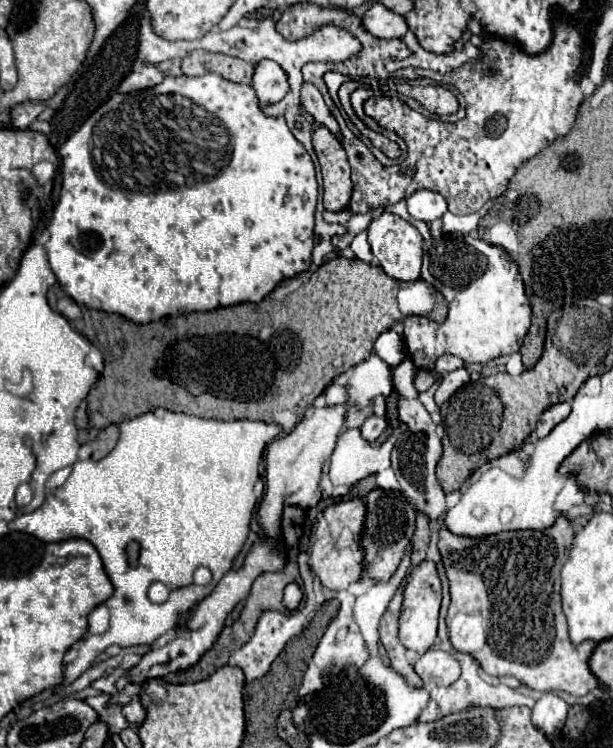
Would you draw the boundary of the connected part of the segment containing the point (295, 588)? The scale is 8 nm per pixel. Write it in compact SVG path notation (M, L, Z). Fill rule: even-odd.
M297 581L289 583L289 585L285 587L285 593L283 593L283 605L285 605L285 609L293 611L293 609L299 607L301 601L303 601L303 591L301 591L301 587L297 585Z

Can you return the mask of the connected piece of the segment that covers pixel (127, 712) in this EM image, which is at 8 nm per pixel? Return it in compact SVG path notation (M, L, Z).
M131 701L121 711L123 711L123 717L127 719L127 723L131 723L131 725L141 725L145 721L145 715L147 715L139 701Z

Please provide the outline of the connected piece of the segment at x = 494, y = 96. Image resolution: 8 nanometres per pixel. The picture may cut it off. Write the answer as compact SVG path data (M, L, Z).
M559 11L555 13L555 21L553 21L553 41L543 53L529 55L513 41L505 41L499 37L485 37L481 45L481 55L487 61L473 61L473 63L467 63L465 67L459 67L447 73L449 85L457 87L465 97L467 115L459 119L457 123L425 119L421 113L415 113L413 109L409 109L405 103L393 101L388 96L368 99L365 103L365 113L377 119L381 127L395 131L407 141L407 147L409 147L407 159L393 167L381 165L373 157L373 153L365 147L365 143L347 129L341 117L341 111L333 111L335 119L341 121L345 135L349 135L345 137L345 145L343 145L351 163L351 181L353 181L353 197L351 197L349 209L355 213L367 213L375 207L387 207L391 203L397 203L399 199L407 199L419 187L439 191L447 199L449 211L455 215L475 213L483 207L483 203L499 197L507 189L509 179L513 177L513 173L517 171L521 163L541 153L541 149L549 147L557 137L565 135L571 129L577 109L585 99L579 83L575 81L575 73L581 63L581 45L583 45L581 35L577 33L577 29L573 29L567 23L565 15Z

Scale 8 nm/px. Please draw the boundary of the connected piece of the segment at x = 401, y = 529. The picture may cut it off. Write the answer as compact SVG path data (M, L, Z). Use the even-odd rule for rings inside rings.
M375 487L365 497L367 505L367 519L365 519L365 531L363 531L363 549L367 559L367 569L363 573L363 579L389 579L397 565L403 559L403 553L407 551L407 545L411 543L411 537L415 533L415 509L407 501L407 497L399 491L385 491Z

